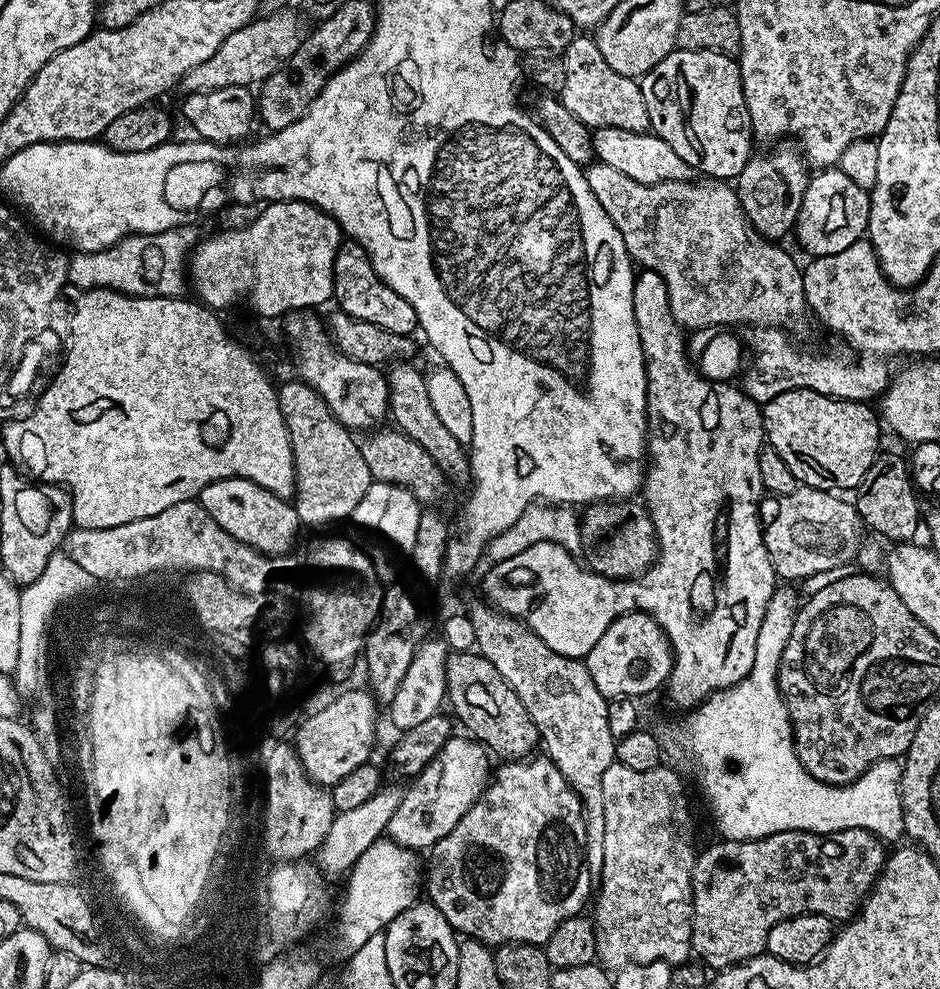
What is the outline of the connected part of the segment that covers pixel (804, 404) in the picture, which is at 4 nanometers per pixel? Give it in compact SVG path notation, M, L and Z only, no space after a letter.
M786 390L763 405L764 435L803 487L835 493L844 490L840 488L856 490L882 448L881 421L868 408L867 403L835 400L814 390Z

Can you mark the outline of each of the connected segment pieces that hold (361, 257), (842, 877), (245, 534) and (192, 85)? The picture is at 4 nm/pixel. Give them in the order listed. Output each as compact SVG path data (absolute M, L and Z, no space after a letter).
M351 238L345 239L334 258L333 268L333 297L339 311L346 313L350 318L362 318L362 322L371 322L378 326L389 337L408 336L417 331L414 306L402 298L402 294L395 292L391 286L372 268L368 256L362 245Z
M861 828L827 834L779 832L761 840L717 841L697 855L692 871L692 950L712 970L727 970L765 955L770 930L786 918L813 912L829 916L833 922L851 921L876 885L886 859L885 841Z
M237 476L207 484L198 493L198 501L227 534L268 556L286 553L296 540L296 531L302 528L295 507L285 497L275 496L270 490Z
M295 11L272 12L250 21L242 30L234 30L202 66L194 66L184 75L182 88L189 92L213 92L222 86L259 86L292 57L294 50L304 41L306 24Z

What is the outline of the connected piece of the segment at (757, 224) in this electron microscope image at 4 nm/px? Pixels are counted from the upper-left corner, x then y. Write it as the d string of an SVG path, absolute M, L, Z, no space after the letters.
M791 143L781 144L784 145L774 149L773 152L751 156L734 181L736 196L740 200L750 227L759 236L773 242L783 241L783 236L787 232L789 235L795 229L798 210L802 210L802 198L806 194L806 186L810 179L809 165L803 155Z

